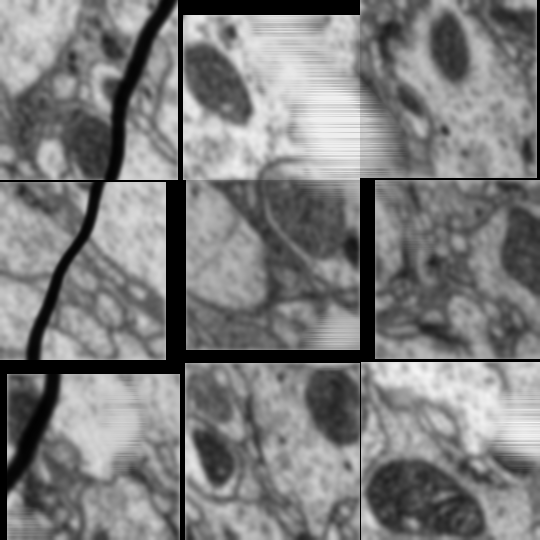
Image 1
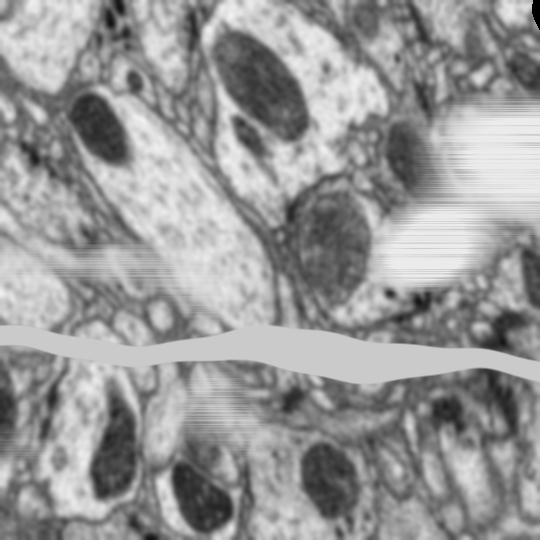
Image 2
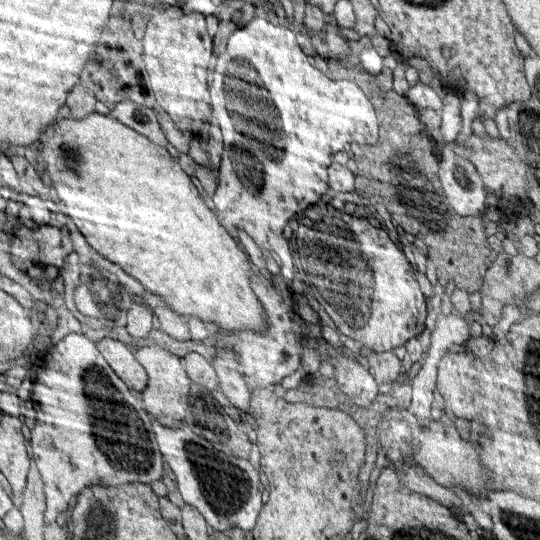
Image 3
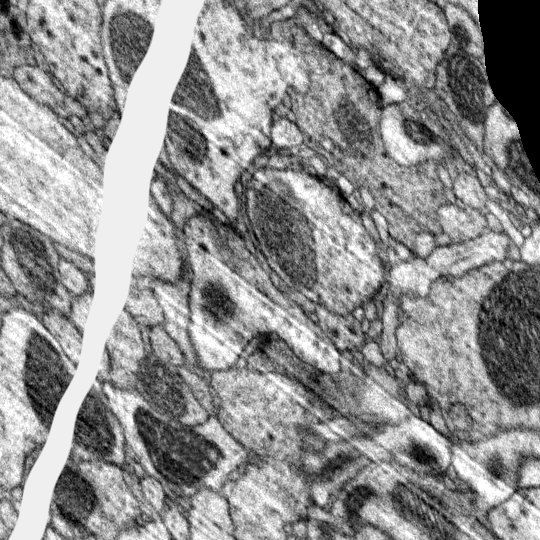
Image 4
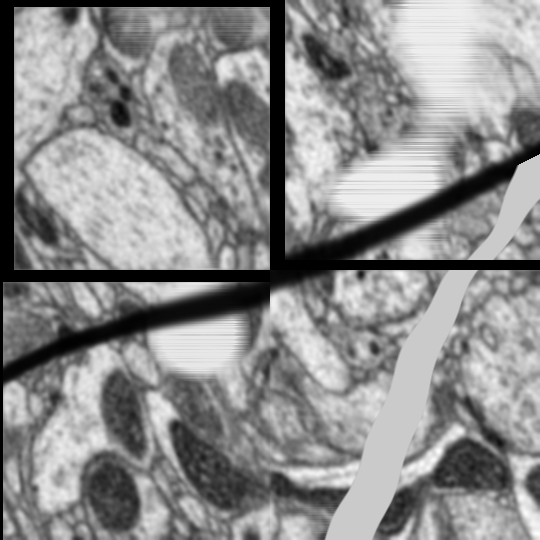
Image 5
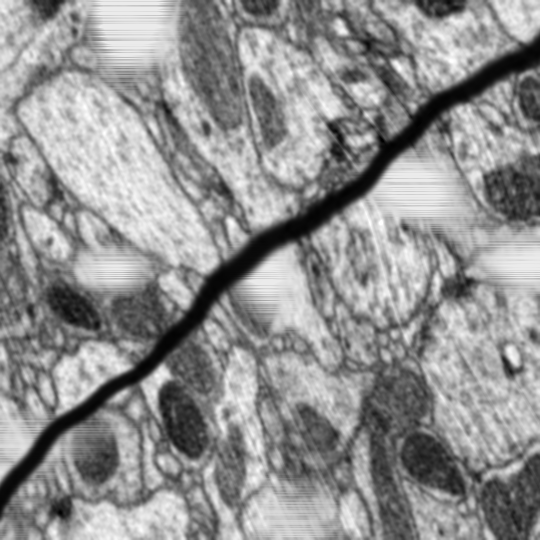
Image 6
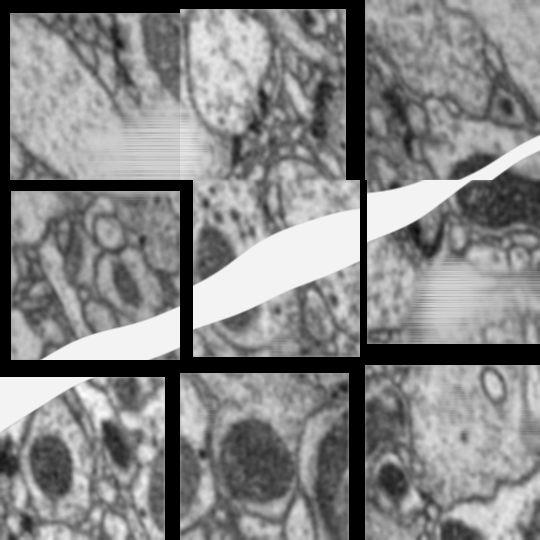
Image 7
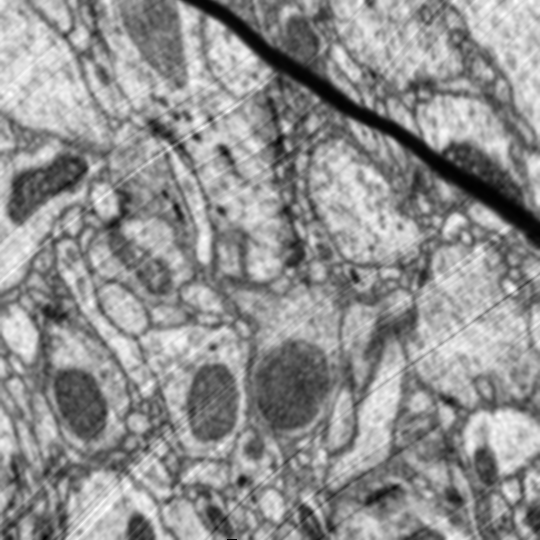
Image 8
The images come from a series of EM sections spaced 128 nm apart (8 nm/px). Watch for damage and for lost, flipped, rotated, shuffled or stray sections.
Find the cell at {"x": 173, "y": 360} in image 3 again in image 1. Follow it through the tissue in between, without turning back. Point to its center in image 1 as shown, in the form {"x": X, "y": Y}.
{"x": 156, "y": 383}

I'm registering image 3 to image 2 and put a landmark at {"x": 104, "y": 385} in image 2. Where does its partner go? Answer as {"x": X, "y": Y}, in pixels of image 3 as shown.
{"x": 95, "y": 385}

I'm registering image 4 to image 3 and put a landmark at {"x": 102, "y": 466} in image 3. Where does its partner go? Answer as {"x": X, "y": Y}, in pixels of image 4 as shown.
{"x": 75, "y": 455}

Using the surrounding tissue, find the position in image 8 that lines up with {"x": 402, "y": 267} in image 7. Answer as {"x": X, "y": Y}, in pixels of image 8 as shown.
{"x": 414, "y": 226}

